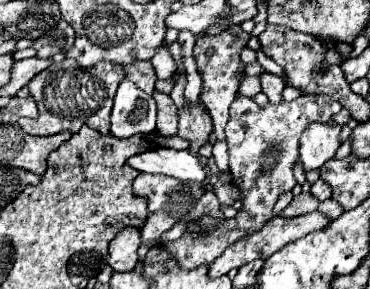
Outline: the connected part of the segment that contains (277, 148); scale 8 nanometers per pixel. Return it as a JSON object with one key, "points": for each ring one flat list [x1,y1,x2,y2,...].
{"points":[[305,94,293,102,267,104,259,108,251,98,237,98,229,108,229,122,225,126,225,136,229,144,229,170,235,186,241,190,241,210,233,218,217,220,213,216,201,216,197,224,201,232,185,232,181,238,173,242,163,242,161,248,173,254,181,268,197,268,201,264,213,262,227,246,237,242,241,236,255,232,271,220,273,206,277,198,289,190,293,190,295,176,293,166,299,162,299,136,313,122,327,122,337,114,343,106,329,96,313,96]]}

